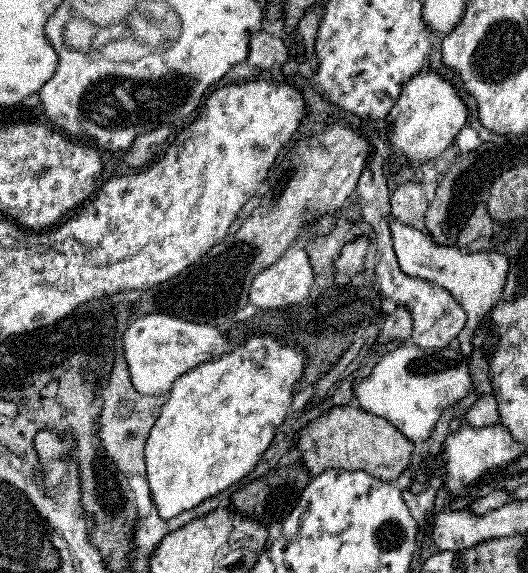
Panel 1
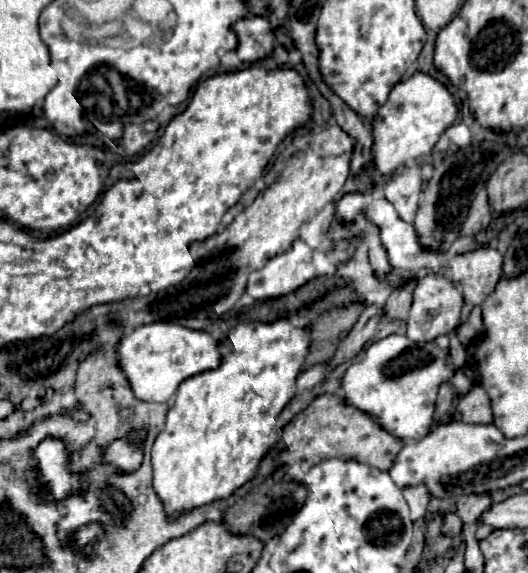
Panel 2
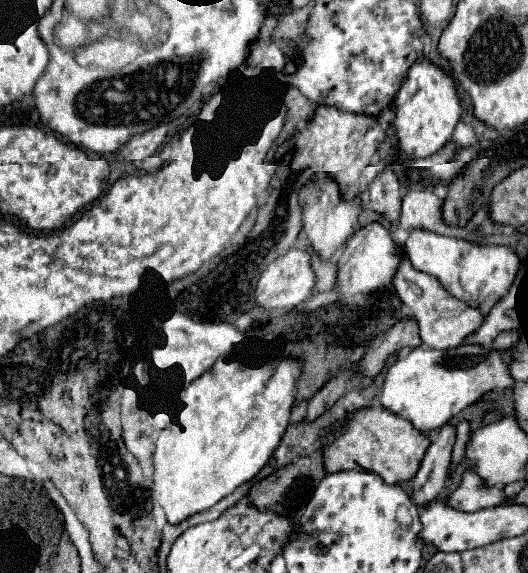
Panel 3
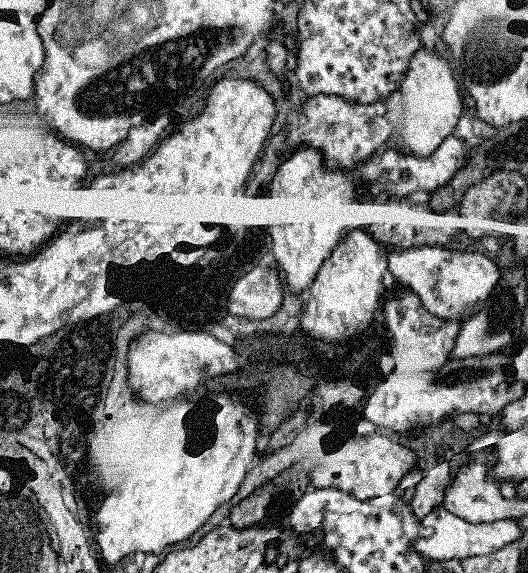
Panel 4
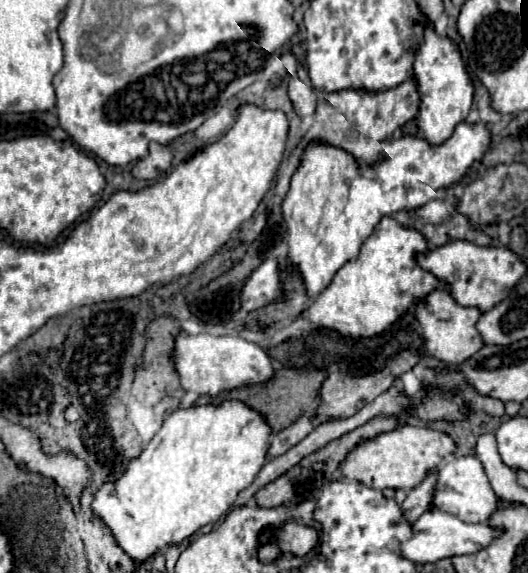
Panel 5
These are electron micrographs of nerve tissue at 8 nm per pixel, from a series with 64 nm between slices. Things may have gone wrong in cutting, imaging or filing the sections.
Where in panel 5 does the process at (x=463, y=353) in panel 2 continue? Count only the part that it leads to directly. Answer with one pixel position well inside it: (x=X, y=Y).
(x=479, y=277)

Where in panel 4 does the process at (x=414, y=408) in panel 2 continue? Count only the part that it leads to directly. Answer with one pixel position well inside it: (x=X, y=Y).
(x=479, y=385)

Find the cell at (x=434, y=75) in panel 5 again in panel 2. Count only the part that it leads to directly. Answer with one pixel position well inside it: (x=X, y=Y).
(x=420, y=110)

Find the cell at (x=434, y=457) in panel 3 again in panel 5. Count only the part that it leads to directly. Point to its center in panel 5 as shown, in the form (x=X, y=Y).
(x=420, y=499)

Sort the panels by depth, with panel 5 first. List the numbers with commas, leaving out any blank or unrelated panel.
5, 4, 3, 1, 2

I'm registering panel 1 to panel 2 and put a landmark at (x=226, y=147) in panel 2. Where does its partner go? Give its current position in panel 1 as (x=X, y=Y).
(x=231, y=154)

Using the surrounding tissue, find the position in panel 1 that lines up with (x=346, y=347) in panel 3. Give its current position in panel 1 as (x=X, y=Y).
(x=337, y=347)

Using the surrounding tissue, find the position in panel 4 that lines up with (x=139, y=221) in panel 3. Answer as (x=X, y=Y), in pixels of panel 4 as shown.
(x=115, y=239)

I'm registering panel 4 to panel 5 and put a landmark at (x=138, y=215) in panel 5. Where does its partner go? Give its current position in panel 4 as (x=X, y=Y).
(x=116, y=227)

